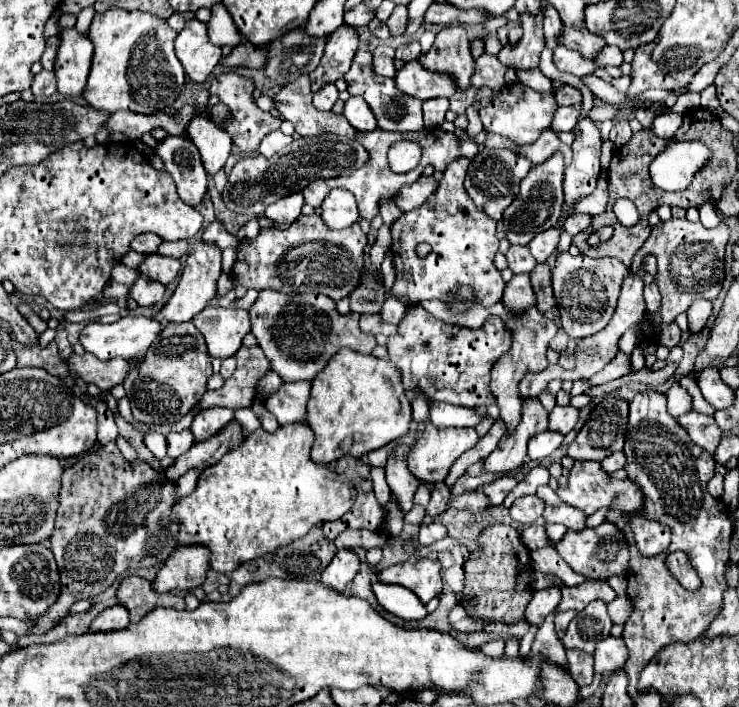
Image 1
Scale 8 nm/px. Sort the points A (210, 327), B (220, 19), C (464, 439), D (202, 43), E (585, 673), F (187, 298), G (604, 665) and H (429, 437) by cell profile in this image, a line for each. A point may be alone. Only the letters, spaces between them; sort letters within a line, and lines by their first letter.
A
B
C H
D
E
F
G

